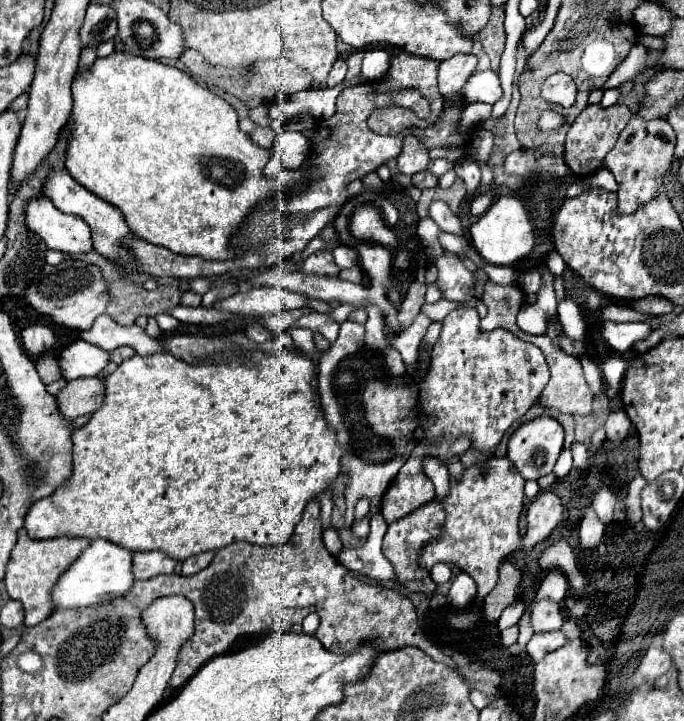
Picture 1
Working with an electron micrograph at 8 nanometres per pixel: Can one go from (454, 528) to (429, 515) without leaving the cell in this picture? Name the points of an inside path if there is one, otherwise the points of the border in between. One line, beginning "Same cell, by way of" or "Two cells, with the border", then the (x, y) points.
Two cells, with the border (430, 570), (420, 566), (420, 552), (430, 540), (440, 539), (446, 520), (444, 507), (440, 506), (440, 503), (435, 500)

